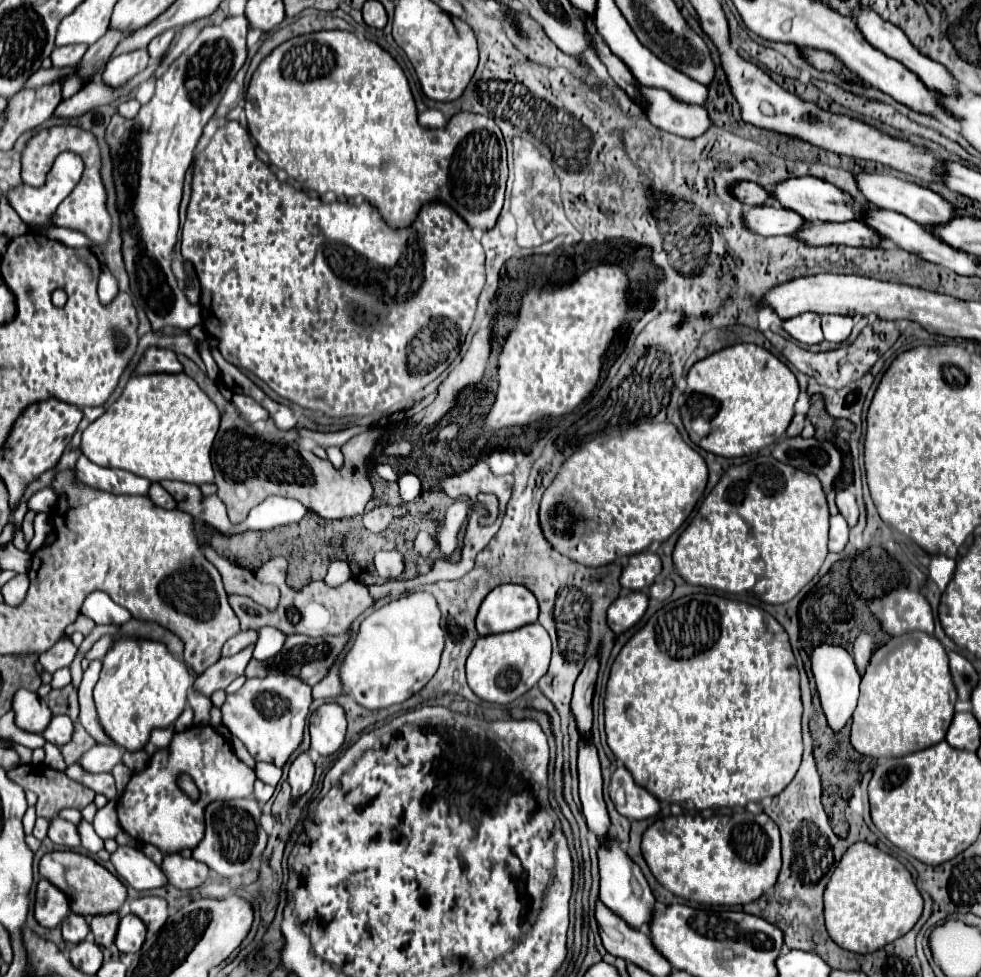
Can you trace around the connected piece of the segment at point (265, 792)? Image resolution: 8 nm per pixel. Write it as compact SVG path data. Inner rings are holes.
M256 781L256 785L254 785L254 797L260 801L260 805L264 805L272 797L272 793L274 793L274 787L272 785L266 785L262 781Z

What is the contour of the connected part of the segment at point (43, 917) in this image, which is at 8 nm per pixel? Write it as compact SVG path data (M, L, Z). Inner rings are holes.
M40 879L36 889L34 917L42 927L58 927L70 913L70 901L64 891L58 891L48 879Z

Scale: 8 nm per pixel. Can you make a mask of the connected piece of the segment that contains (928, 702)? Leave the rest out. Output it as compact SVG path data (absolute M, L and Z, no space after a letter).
M928 633L892 637L874 651L860 683L850 743L860 755L902 757L940 743L954 715L956 691L942 643Z

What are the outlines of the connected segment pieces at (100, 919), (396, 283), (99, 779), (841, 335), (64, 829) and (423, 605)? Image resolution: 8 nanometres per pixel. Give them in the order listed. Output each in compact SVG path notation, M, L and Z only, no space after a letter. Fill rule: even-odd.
M118 913L112 915L96 915L90 919L90 931L96 937L96 943L100 947L112 947L114 945L114 933L118 933Z
M226 121L214 137L208 141L208 145L196 153L194 161L194 181L192 181L192 199L188 205L188 215L182 227L182 257L192 261L198 281L200 281L200 309L202 309L202 325L208 331L210 337L218 339L218 349L222 357L232 363L238 369L246 369L260 377L264 383L270 385L272 391L276 391L280 397L312 409L322 411L328 417L364 417L372 413L390 411L394 405L402 407L410 401L410 395L414 397L428 379L418 379L418 375L408 373L406 363L406 347L410 339L430 323L430 319L446 317L454 323L458 323L460 331L470 331L478 297L486 285L486 269L484 269L484 249L480 241L472 235L472 229L458 217L456 211L452 211L444 203L430 203L422 207L418 219L404 231L392 231L382 221L378 209L374 209L370 203L350 205L344 201L332 201L324 203L322 199L310 199L304 191L294 189L288 183L278 181L278 177L270 171L266 163L262 163L256 157L254 143L250 139L250 133L240 127L238 121ZM446 267L456 267L456 277L448 279Z
M78 763L68 765L68 767L64 769L64 773L66 773L70 779L74 779L76 783L82 783L84 787L90 787L92 791L102 793L102 795L106 795L108 799L114 799L114 797L118 795L112 773L90 773L90 771L78 767Z
M822 315L822 331L824 331L824 339L826 341L842 343L850 335L852 327L854 327L852 317L844 317L844 315Z
M54 817L50 821L48 837L58 845L66 845L66 847L78 847L80 845L80 837L78 837L76 825L70 823L70 821L64 821L60 817Z
M416 591L394 599L372 611L358 629L354 645L346 651L340 665L340 681L358 705L384 709L402 703L418 693L436 673L444 633L440 629L440 609L430 593Z

